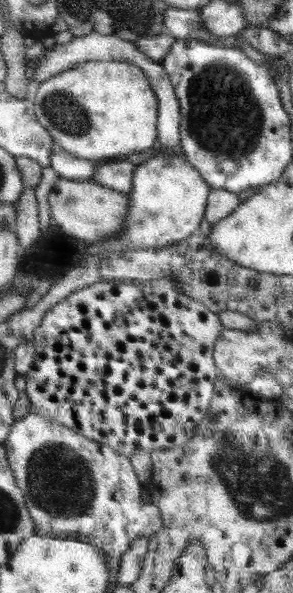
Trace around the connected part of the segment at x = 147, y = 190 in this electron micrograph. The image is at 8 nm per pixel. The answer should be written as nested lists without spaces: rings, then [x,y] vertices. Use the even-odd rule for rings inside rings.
[[[172,150],[139,164],[132,179],[132,189],[127,193],[131,196],[131,203],[128,205],[122,232],[115,239],[89,244],[84,256],[104,251],[158,249],[183,242],[198,232],[211,189],[200,171],[197,171],[183,154],[176,154]]]

